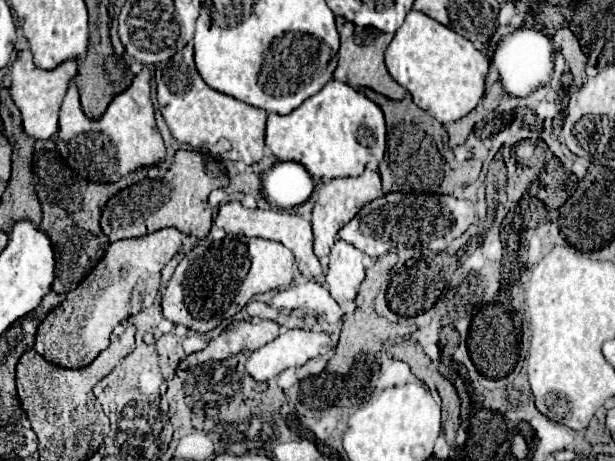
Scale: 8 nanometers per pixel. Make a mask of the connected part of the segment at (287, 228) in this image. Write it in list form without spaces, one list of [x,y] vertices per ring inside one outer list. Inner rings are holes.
[[[217,189],[211,192],[208,197],[208,202],[211,208],[217,209],[218,205],[219,214],[215,218],[215,224],[221,226],[227,234],[233,236],[257,236],[257,238],[267,238],[267,240],[277,240],[281,242],[285,248],[289,248],[297,260],[297,266],[301,270],[301,274],[305,278],[315,278],[321,274],[321,264],[317,260],[313,251],[313,230],[311,225],[312,210],[314,207],[316,196],[313,196],[305,203],[290,209],[270,209],[270,210],[249,210],[245,208],[241,202],[228,202],[231,197],[224,189]]]

